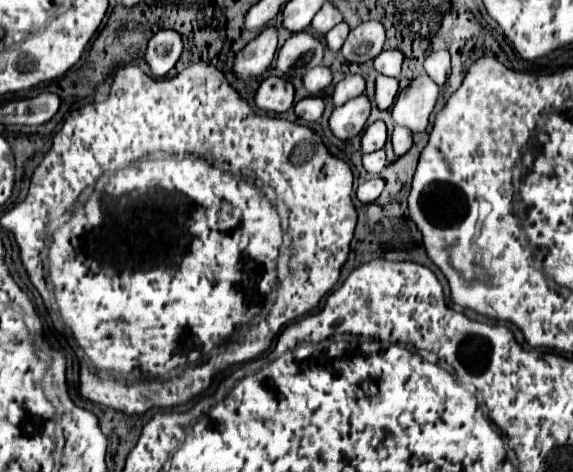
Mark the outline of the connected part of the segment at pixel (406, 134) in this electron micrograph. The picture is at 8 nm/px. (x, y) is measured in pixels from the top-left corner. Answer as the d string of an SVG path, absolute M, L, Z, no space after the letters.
M395 126L393 136L391 136L391 142L393 142L395 154L397 154L397 156L403 156L403 154L411 148L411 144L413 144L413 134L411 134L411 130L405 128L405 126Z

